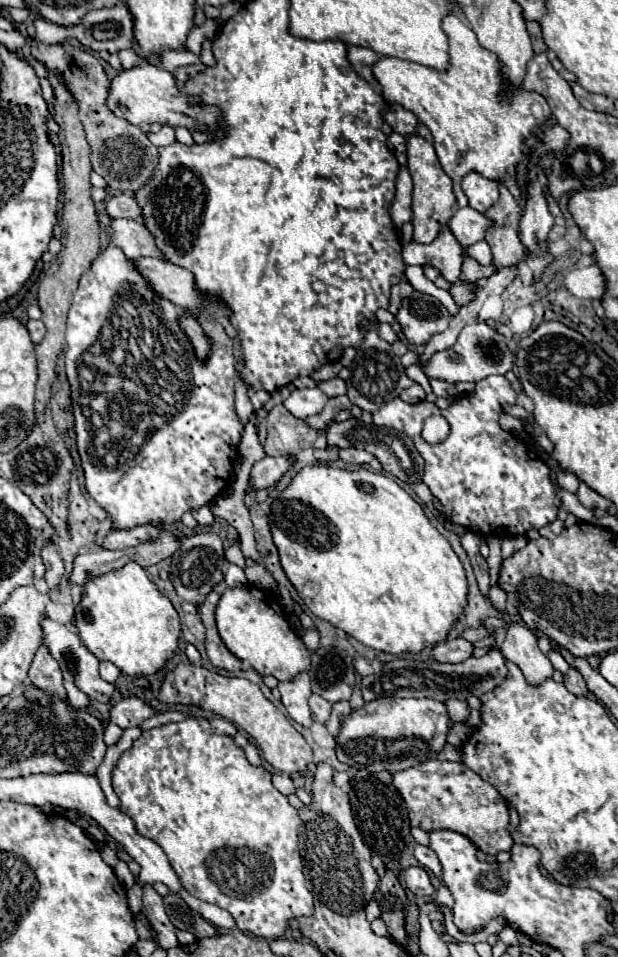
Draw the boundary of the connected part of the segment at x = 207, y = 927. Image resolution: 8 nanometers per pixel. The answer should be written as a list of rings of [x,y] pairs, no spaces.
[[[167,894],[163,900],[165,900],[165,910],[167,910],[169,920],[179,930],[187,930],[187,932],[195,934],[195,938],[215,936],[215,928],[203,916],[199,916],[195,910],[191,910],[177,894]]]

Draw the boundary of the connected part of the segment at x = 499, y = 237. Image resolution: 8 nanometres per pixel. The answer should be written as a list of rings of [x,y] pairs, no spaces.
[[[505,186],[501,190],[499,202],[485,210],[485,216],[493,220],[491,228],[485,234],[485,240],[491,246],[495,270],[501,270],[505,266],[517,266],[525,258],[525,248],[517,236],[521,212],[521,204],[511,196]]]

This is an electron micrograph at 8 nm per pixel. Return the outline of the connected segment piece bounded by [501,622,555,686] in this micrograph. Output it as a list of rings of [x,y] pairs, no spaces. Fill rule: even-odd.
[[[511,622],[507,628],[501,652],[507,660],[515,662],[521,668],[525,680],[533,686],[545,682],[555,672],[549,658],[537,648],[537,636],[527,626],[517,622]]]

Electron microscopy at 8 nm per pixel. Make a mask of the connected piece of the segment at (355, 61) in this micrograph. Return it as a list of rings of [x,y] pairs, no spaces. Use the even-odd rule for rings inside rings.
[[[349,46],[349,62],[353,64],[355,72],[359,76],[363,76],[369,84],[375,82],[373,78],[373,64],[379,60],[381,56],[369,48],[361,48],[361,46]]]

